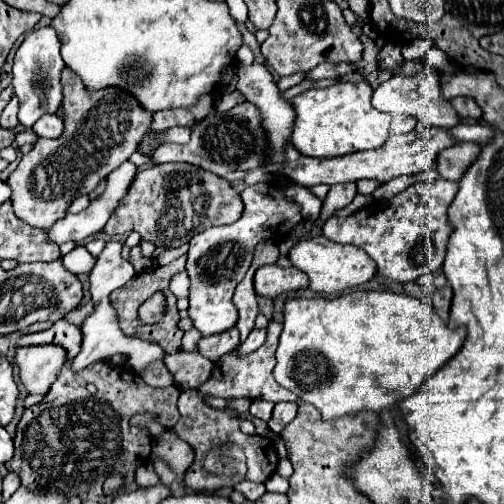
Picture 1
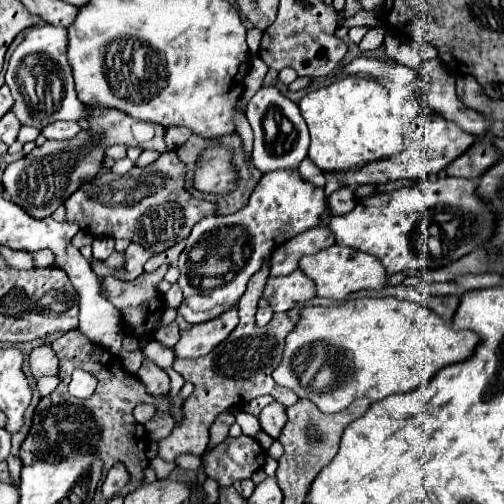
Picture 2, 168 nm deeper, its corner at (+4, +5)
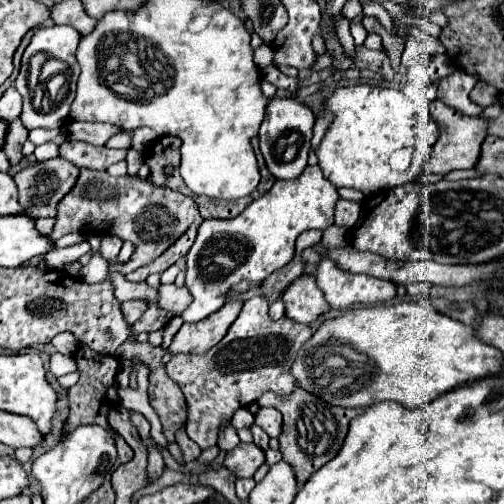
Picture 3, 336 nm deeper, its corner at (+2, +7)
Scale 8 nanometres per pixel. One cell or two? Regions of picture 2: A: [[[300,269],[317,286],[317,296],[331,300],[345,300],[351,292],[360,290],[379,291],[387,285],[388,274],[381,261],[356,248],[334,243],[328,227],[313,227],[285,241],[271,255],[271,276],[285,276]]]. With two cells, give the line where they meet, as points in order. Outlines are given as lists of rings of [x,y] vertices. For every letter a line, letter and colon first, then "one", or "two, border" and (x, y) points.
A: two, border (333, 243), (303, 255), (297, 262), (298, 268)

